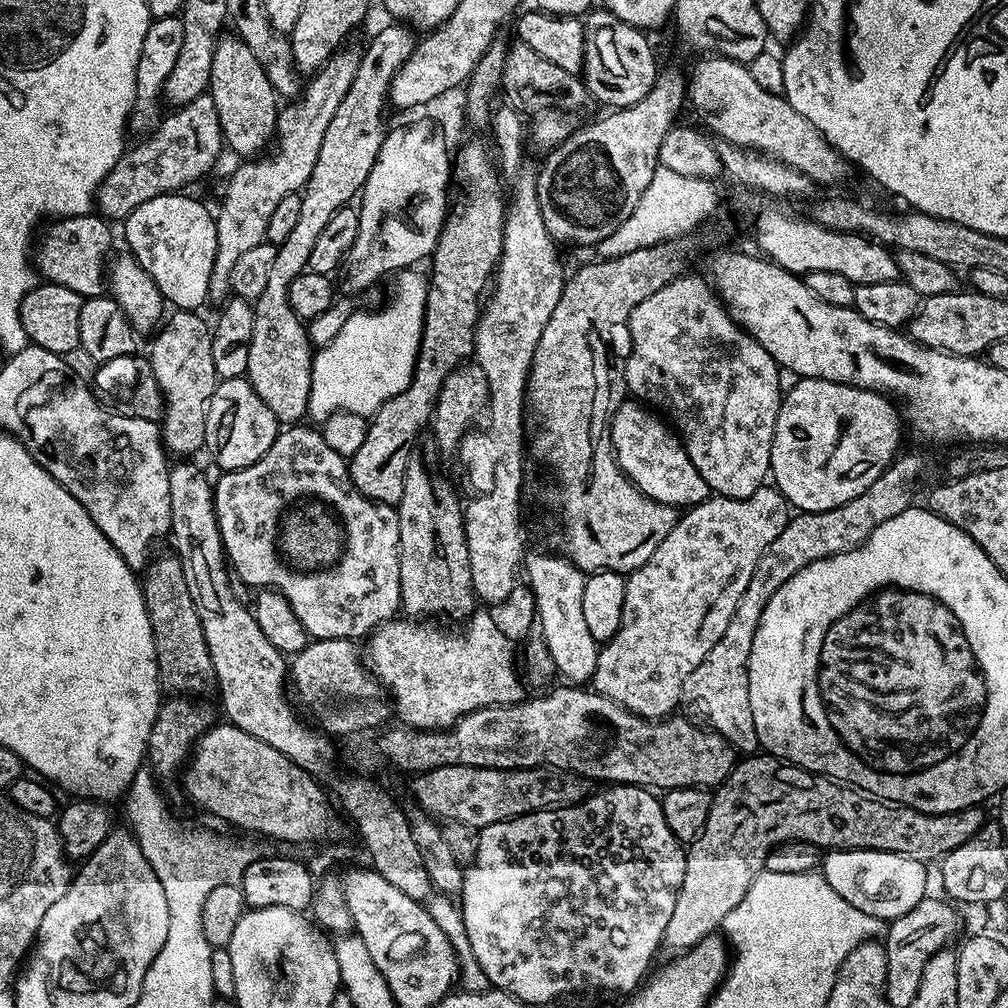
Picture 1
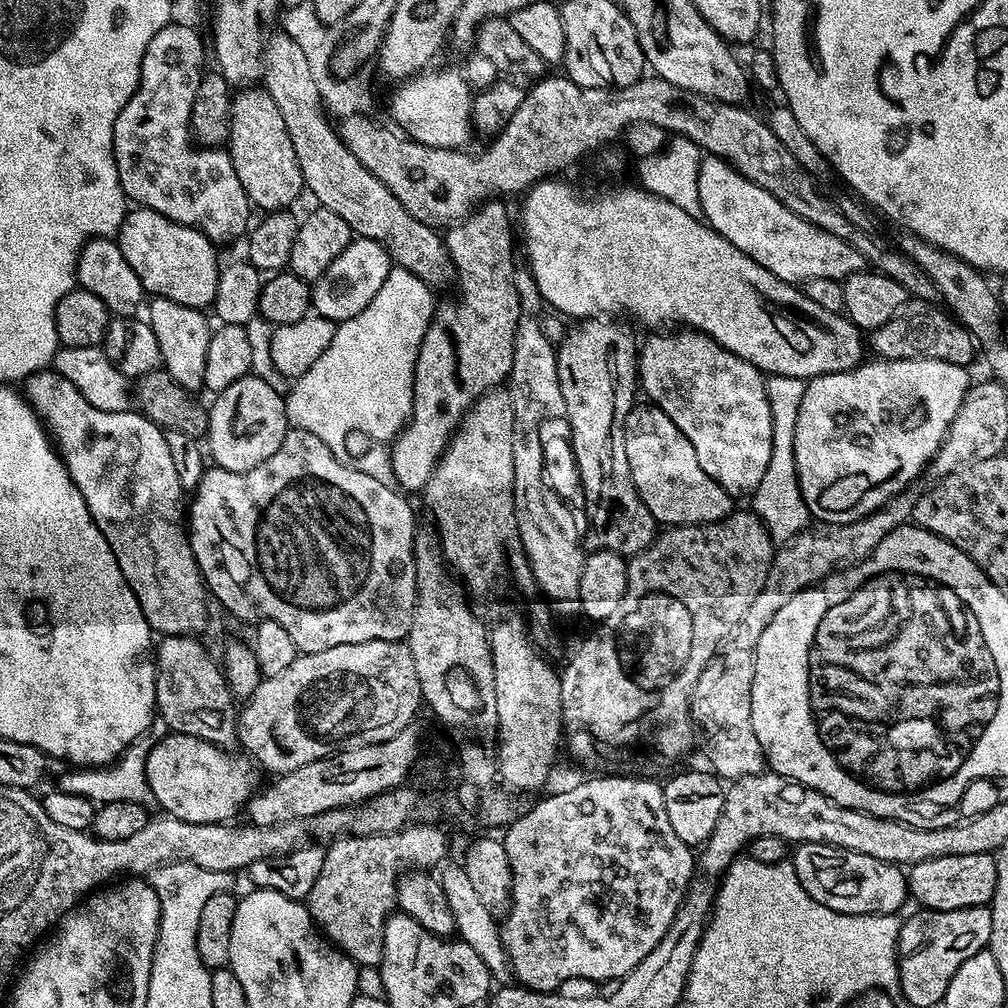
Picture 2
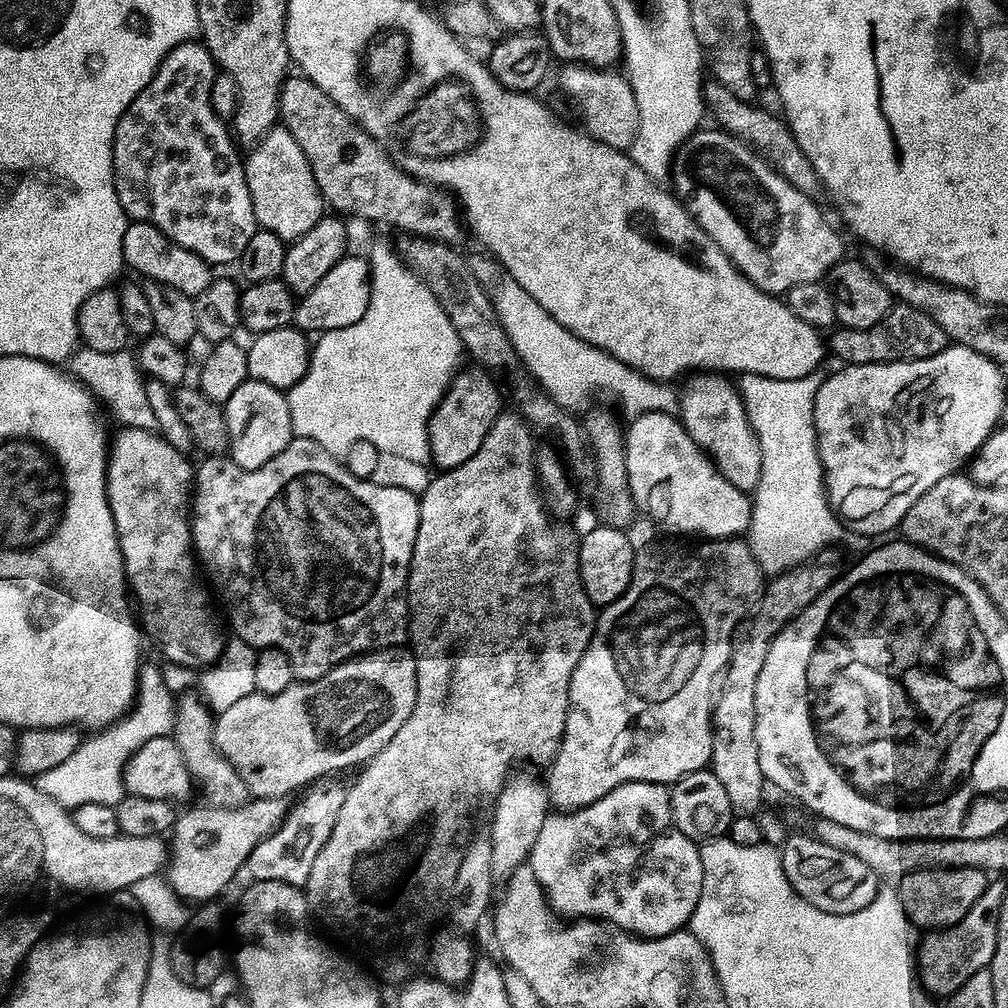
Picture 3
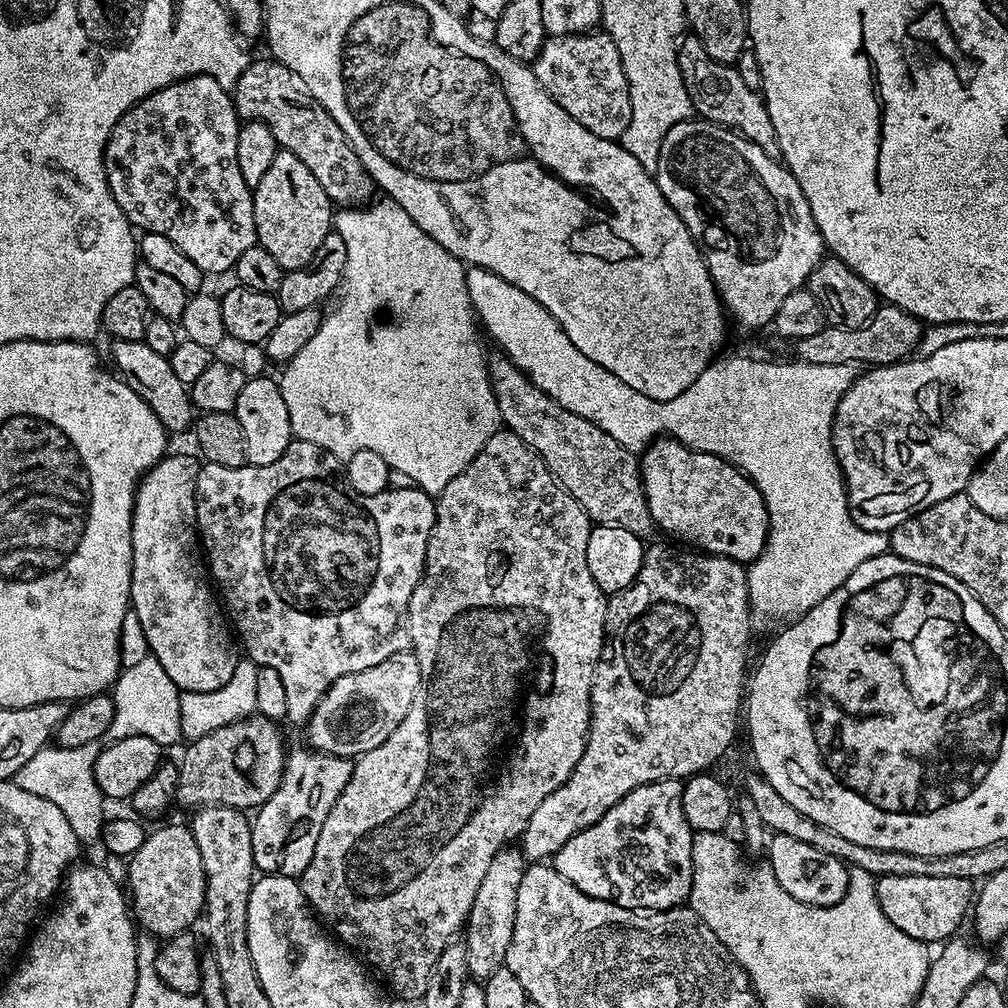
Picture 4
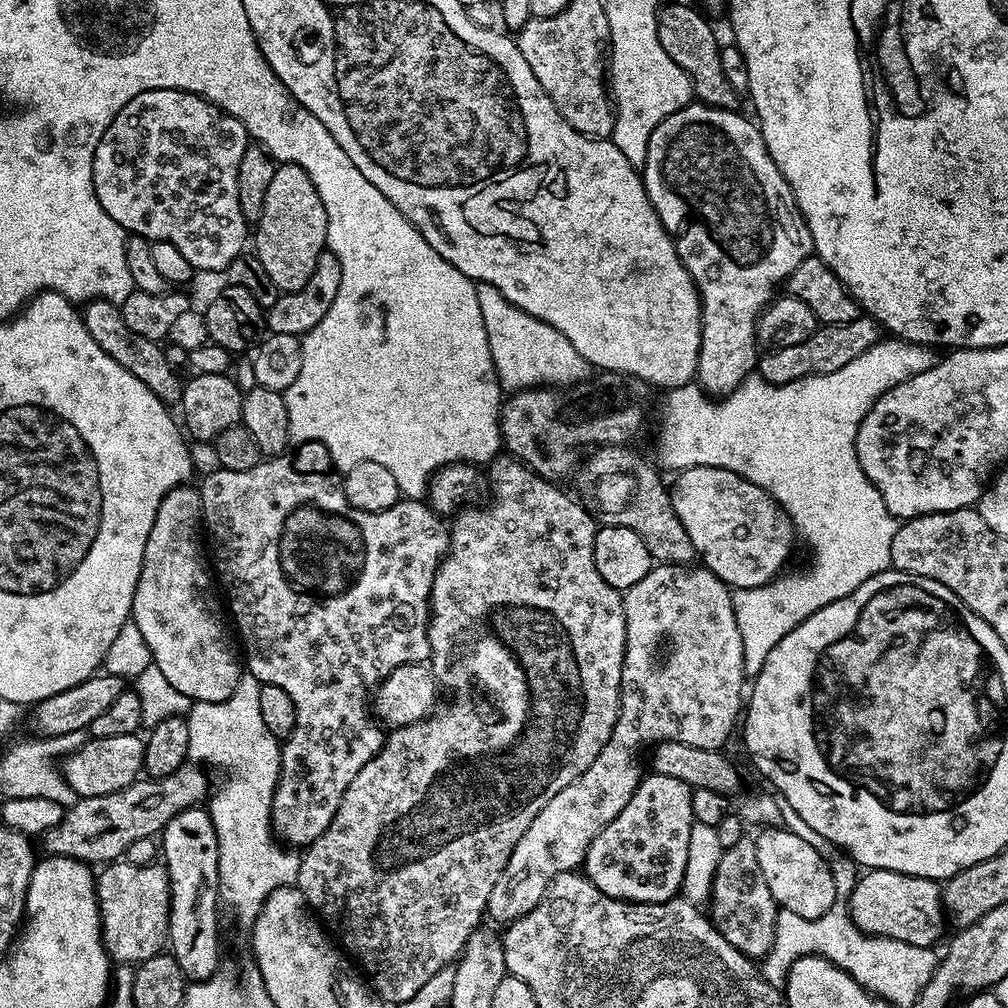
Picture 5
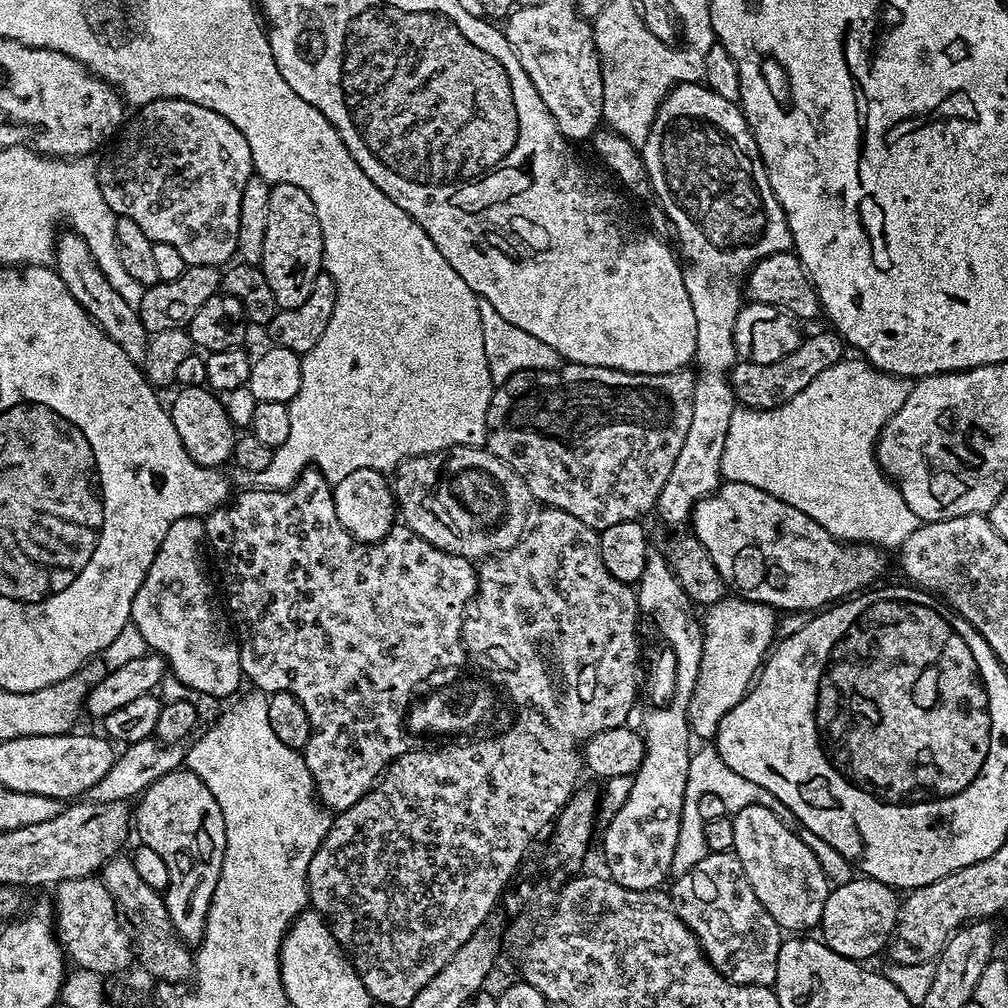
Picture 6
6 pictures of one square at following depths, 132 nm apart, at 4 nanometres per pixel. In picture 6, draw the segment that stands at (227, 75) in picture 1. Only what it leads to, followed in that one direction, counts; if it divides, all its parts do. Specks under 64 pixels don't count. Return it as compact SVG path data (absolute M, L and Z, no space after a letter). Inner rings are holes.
M274 184L270 187L270 210L266 218L266 243L262 246L262 258L258 267L266 274L266 282L270 282L270 290L274 294L277 309L302 306L306 302L310 289L314 287L314 278L322 271L324 262L324 239L322 226L318 222L318 214L314 210L314 202L310 202L310 194L298 186Z

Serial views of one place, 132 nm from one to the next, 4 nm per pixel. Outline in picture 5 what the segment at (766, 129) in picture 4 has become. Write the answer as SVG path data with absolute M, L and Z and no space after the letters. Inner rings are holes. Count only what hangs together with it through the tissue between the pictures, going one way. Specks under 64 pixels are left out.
M667 3L656 17L658 42L671 60L690 76L693 97L699 103L734 110L739 107L740 96L722 72L720 42L717 42L716 34L706 19L698 8L696 10L686 4Z

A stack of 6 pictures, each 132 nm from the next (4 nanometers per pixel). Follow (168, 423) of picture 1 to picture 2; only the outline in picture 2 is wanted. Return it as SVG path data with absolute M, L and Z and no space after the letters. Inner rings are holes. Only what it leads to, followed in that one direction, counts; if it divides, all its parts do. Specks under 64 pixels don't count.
M157 296L149 299L146 304L146 319L154 330L154 338L158 338L158 350L163 371L174 378L182 387L189 390L199 389L204 383L206 374L206 350L210 346L210 338L214 331L208 325L205 313L199 308L182 306L170 298Z

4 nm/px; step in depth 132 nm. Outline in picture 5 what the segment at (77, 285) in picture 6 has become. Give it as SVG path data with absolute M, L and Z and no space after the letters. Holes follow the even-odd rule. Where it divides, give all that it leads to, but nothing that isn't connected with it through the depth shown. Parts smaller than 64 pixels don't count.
M90 300L83 305L82 315L86 330L90 330L90 338L94 338L94 342L98 342L98 346L102 346L102 350L106 350L106 354L118 362L118 366L130 370L130 374L134 374L134 378L138 378L138 382L147 386L165 405L172 406L179 401L182 391L181 373L172 368L170 362L166 362L164 348L157 341L142 338L142 334L133 334L130 326L126 326L126 321L122 319L117 305L108 300Z

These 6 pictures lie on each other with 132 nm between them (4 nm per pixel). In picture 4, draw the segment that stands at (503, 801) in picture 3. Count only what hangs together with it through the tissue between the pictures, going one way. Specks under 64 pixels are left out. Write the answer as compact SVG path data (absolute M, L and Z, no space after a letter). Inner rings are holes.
M505 846L498 854L494 854L494 862L490 862L490 867L486 869L486 878L482 878L478 894L474 894L474 906L470 906L462 942L466 946L468 975L476 982L486 982L498 969L505 967L506 950L510 950L514 938L518 886L522 886L526 861L523 851L519 847L512 847L516 846Z

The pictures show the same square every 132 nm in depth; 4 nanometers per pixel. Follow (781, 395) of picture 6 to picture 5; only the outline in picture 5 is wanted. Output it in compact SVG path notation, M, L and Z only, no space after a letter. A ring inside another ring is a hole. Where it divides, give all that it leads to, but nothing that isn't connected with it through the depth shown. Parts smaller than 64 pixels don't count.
M867 314L856 316L854 322L845 324L820 324L816 332L806 338L806 342L765 351L758 360L758 375L771 384L785 384L803 376L830 374L846 366L846 362L858 358L858 354L866 354L866 350L870 350L870 346L877 344L881 338L880 325Z

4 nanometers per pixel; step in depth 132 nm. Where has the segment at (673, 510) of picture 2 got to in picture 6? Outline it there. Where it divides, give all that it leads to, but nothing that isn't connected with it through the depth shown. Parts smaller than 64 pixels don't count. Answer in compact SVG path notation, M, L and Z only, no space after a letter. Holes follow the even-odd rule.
M729 480L721 483L715 492L699 500L690 517L690 528L698 538L698 542L702 542L702 546L706 546L706 554L710 554L710 558L714 558L714 566L718 566L718 574L722 574L725 585L727 585L735 595L745 600L753 600L759 604L765 604L766 606L779 610L781 613L804 612L807 608L812 608L811 610L823 610L833 602L839 602L851 597L853 594L859 594L871 589L873 585L879 581L876 579L888 568L888 560L884 557L887 556L885 549L878 548L874 544L854 544L838 540L830 534L830 530L818 526L818 522L814 522L814 518L802 514L802 510L794 510L794 506L790 506L786 502L774 498L774 494L766 494L766 490L758 490L758 486L750 486L746 482Z

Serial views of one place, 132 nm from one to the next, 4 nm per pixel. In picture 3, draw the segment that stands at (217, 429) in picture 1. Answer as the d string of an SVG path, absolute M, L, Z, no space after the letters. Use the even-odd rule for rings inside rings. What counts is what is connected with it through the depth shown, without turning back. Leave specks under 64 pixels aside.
M244 380L222 407L228 431L227 455L240 468L254 470L270 462L294 439L287 395L264 381Z

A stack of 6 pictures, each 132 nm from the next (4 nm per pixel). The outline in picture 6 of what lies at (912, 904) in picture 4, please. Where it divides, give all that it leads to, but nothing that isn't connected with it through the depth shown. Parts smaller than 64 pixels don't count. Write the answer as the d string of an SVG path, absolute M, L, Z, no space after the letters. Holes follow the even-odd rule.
M867 878L847 880L829 891L818 925L819 935L834 954L842 954L857 962L868 962L871 956L885 951L900 917L901 903L897 889L889 884Z

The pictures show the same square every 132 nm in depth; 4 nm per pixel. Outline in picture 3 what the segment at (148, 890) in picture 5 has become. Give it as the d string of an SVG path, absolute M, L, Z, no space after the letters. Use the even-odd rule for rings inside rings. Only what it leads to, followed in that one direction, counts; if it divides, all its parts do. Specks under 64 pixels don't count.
M283 796L252 798L237 808L199 806L179 813L170 833L170 855L166 879L185 901L208 902L247 865L250 854L283 822L290 807ZM172 839L172 840L171 840Z

